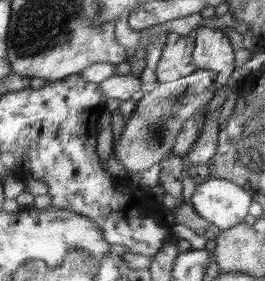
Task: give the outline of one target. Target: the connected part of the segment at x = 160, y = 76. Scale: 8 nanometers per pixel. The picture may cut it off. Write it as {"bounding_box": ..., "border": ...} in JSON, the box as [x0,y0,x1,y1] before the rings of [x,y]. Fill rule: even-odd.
{"bounding_box":[154,27,198,83],"border":[[[198,27],[192,29],[188,36],[179,35],[173,31],[168,33],[166,45],[154,72],[159,83],[191,75],[197,69],[193,59],[197,32]]]}

